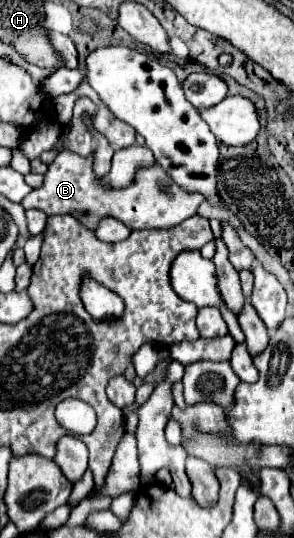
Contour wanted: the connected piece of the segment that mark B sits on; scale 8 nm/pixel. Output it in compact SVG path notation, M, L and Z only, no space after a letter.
M62 150L54 162L48 166L48 172L44 174L44 182L40 188L32 190L24 200L22 206L38 208L52 214L62 216L74 216L82 226L88 230L96 230L96 224L102 218L116 218L122 224L126 224L130 230L142 230L142 228L170 228L180 224L182 220L196 214L198 206L204 202L204 194L188 192L182 186L176 186L168 174L164 174L164 168L160 164L144 166L136 170L136 176L130 186L126 188L106 188L102 184L102 178L94 176L92 170L92 154L90 156L78 156L70 150Z

